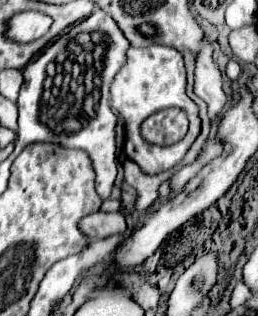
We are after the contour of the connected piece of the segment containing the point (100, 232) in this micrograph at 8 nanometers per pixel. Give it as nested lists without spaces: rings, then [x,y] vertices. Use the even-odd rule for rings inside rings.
[[[92,213],[86,215],[80,223],[78,229],[82,229],[82,235],[88,237],[90,241],[94,239],[104,239],[116,233],[124,233],[126,231],[126,221],[120,213]]]

